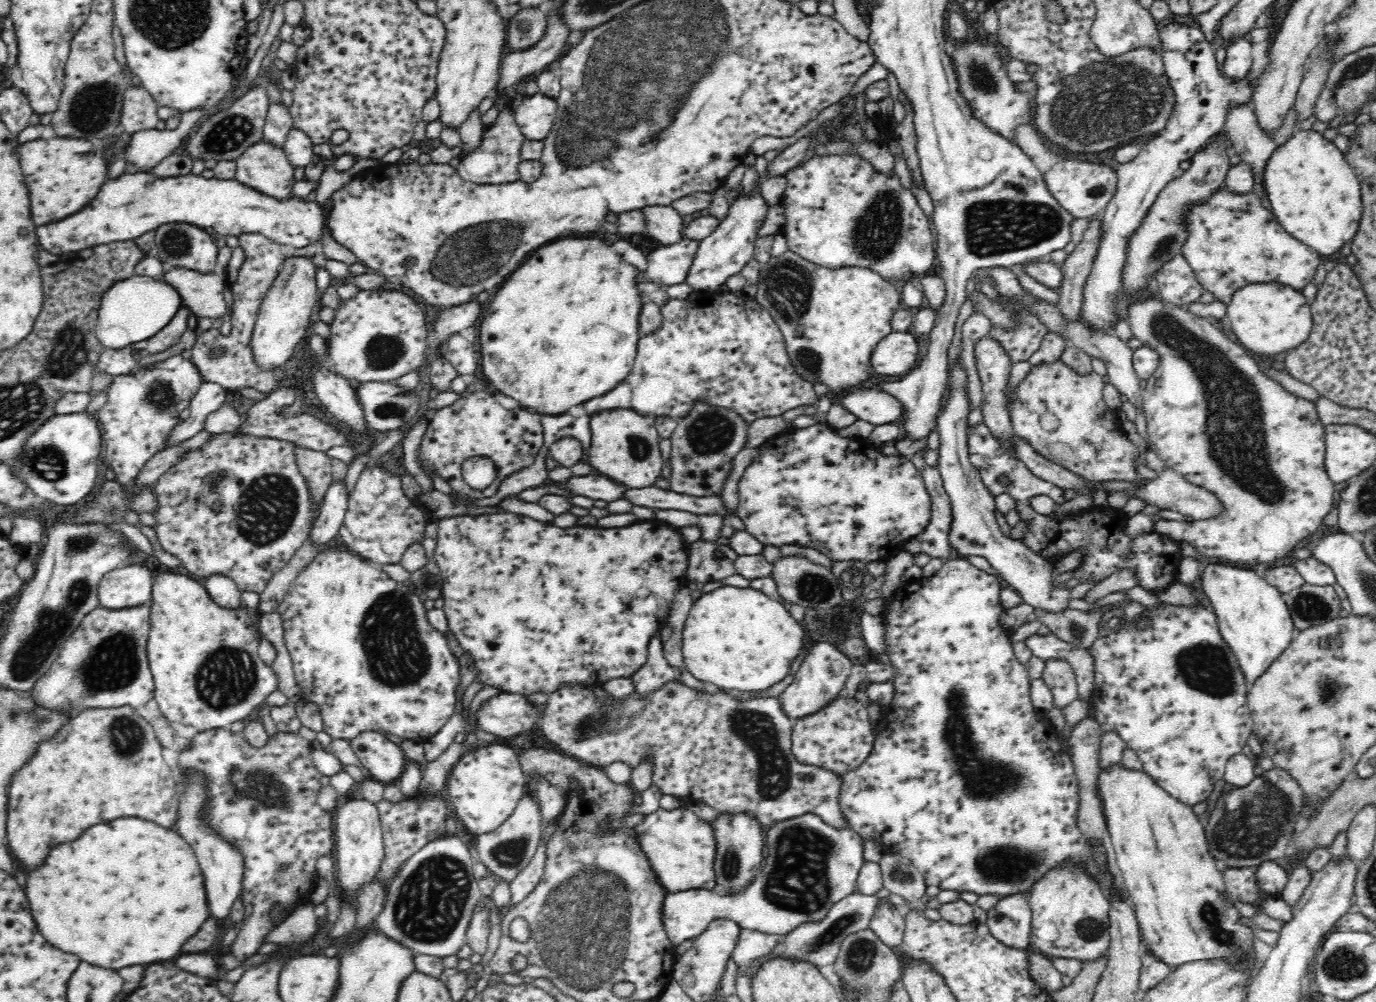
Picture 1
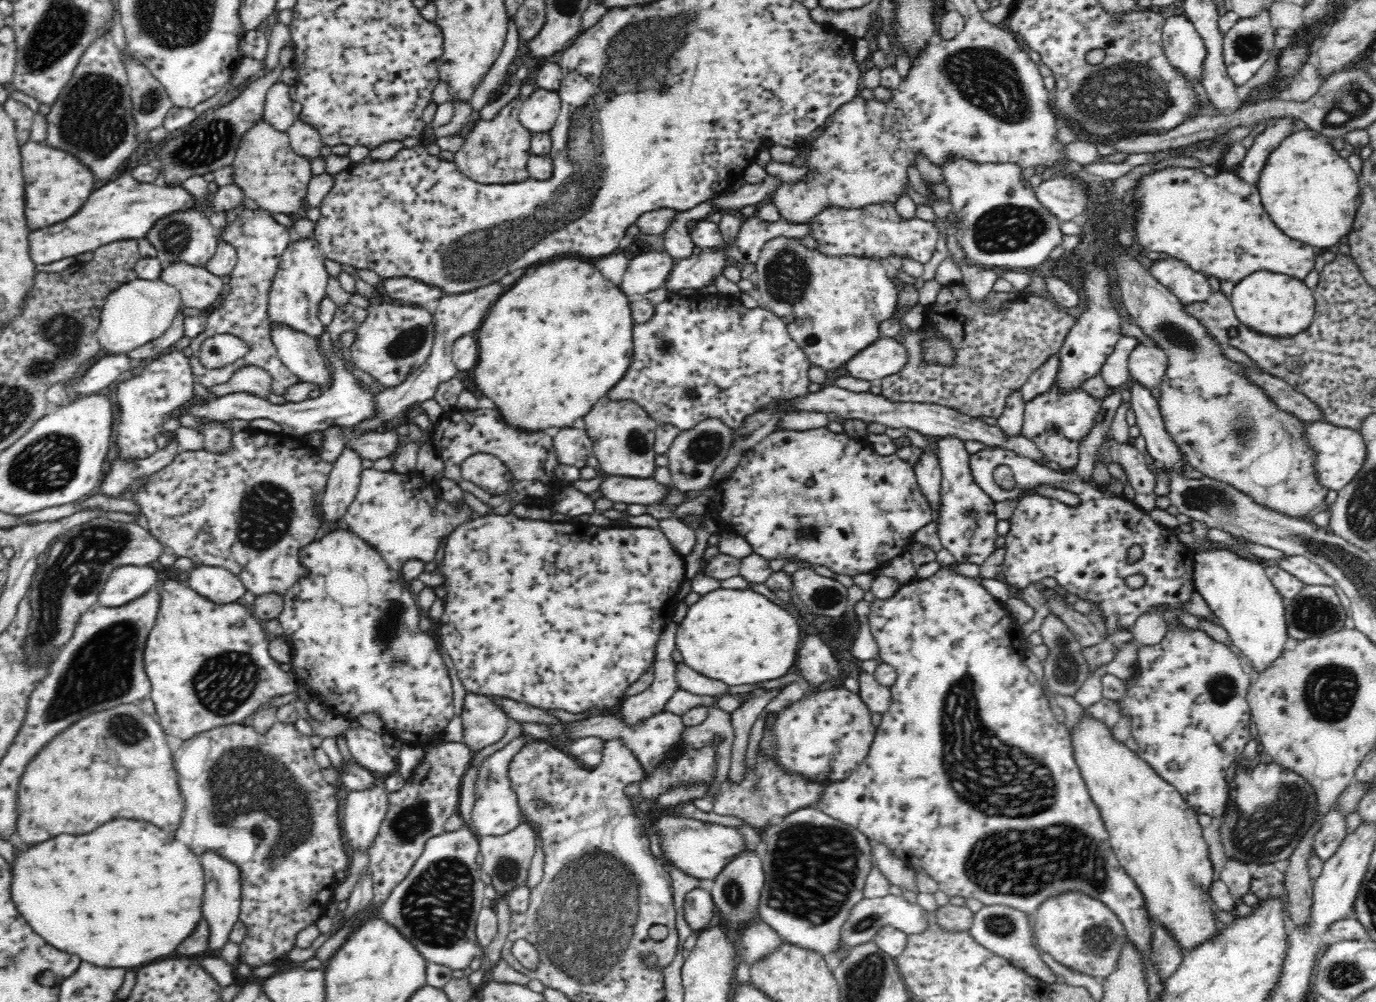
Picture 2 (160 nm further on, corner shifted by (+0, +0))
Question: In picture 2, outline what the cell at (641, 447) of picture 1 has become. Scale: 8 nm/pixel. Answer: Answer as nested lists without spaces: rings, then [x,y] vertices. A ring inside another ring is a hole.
[[[598,400],[584,416],[586,430],[593,444],[593,463],[606,474],[648,479],[655,476],[656,451],[654,448],[656,427],[659,421],[644,412],[637,404],[616,400]]]

